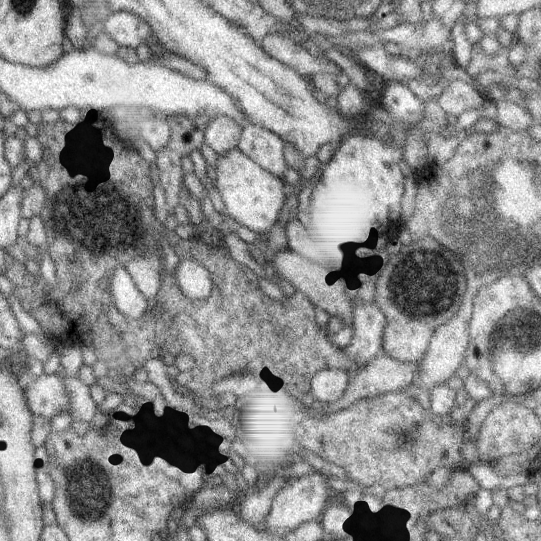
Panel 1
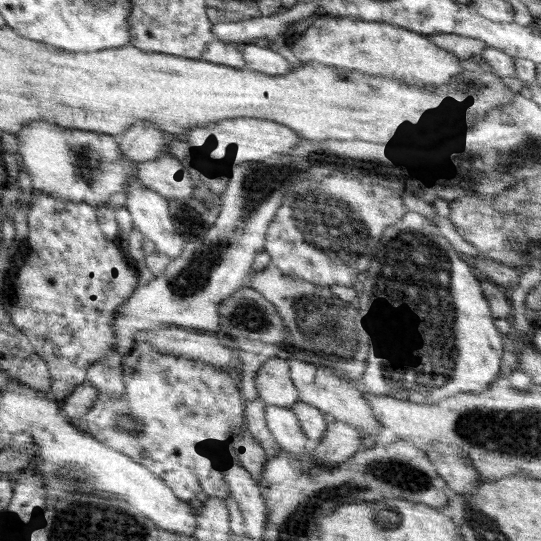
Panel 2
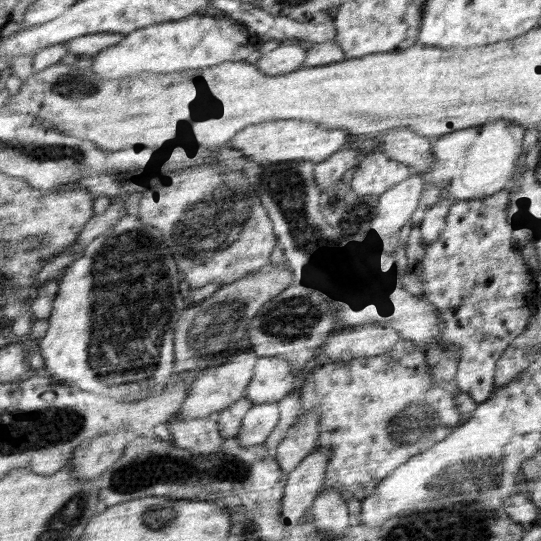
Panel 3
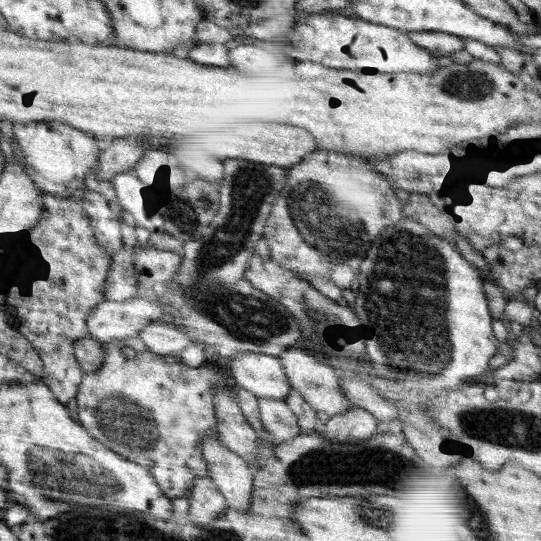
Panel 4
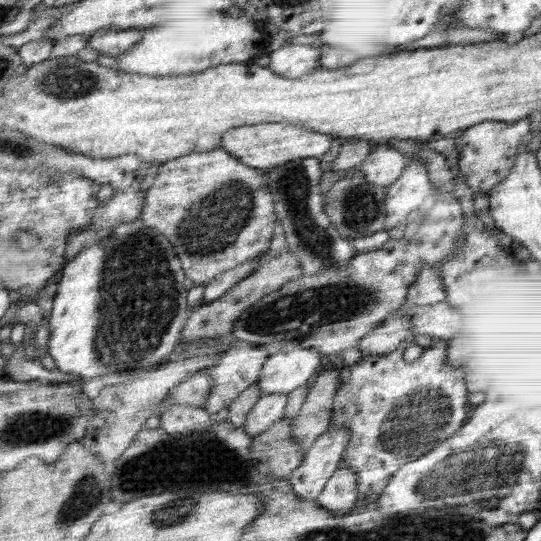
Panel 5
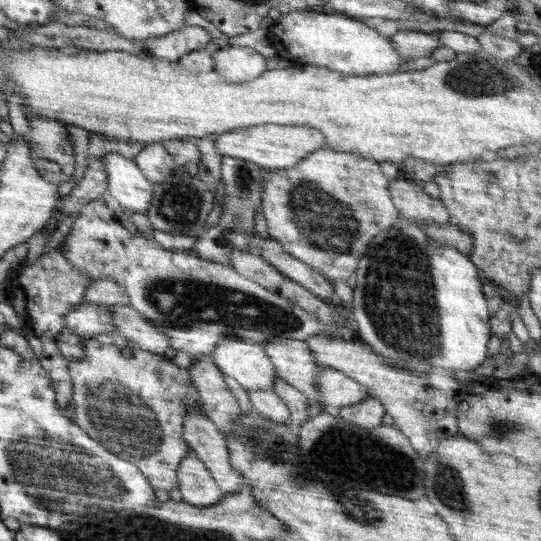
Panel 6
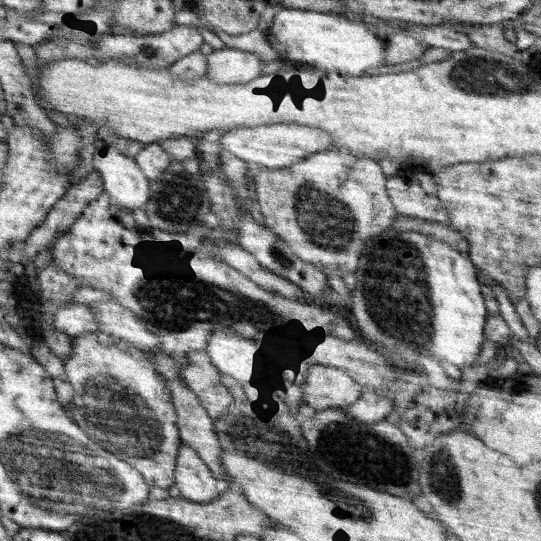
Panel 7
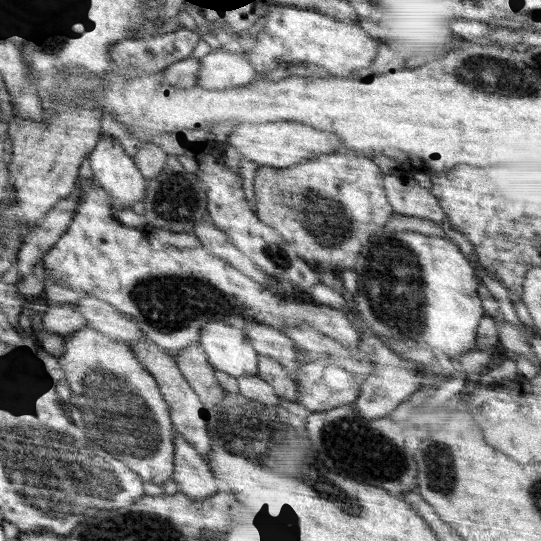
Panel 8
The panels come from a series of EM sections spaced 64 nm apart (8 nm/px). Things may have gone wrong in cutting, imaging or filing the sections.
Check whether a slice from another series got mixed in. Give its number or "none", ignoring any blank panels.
1

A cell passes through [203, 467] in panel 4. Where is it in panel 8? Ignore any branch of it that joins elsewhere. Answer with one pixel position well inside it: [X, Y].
[113, 400]

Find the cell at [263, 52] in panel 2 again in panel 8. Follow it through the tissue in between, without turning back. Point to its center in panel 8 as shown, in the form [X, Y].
[219, 70]

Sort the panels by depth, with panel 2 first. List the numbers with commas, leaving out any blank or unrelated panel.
2, 3, 4, 5, 6, 7, 8

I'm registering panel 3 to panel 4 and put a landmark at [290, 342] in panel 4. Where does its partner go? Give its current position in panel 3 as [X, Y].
[250, 342]

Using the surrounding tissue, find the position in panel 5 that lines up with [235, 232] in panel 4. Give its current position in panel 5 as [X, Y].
[305, 232]

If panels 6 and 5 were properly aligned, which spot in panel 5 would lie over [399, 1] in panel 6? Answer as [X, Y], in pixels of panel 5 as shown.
[141, 1]

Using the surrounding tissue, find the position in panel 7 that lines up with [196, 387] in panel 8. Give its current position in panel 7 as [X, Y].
[196, 387]

